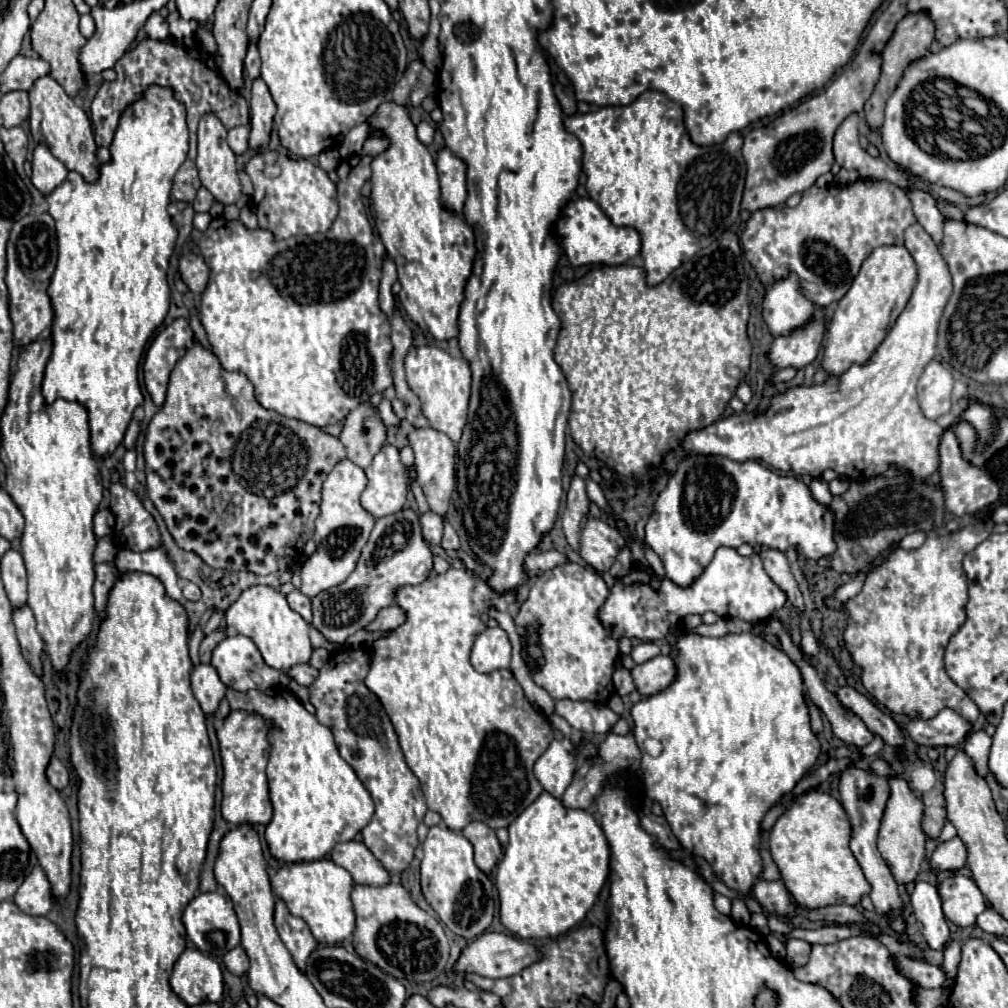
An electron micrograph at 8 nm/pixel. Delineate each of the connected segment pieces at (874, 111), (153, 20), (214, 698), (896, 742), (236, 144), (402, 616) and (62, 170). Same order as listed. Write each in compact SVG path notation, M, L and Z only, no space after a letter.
M910 13L910 15L906 15L906 17L896 25L896 31L894 31L892 39L888 41L888 45L886 45L886 49L884 49L884 53L882 53L882 59L884 59L884 61L882 61L880 79L878 79L878 83L876 83L876 87L874 87L872 97L870 97L870 99L866 101L866 105L864 105L866 123L868 123L872 129L880 131L882 121L884 121L884 103L886 103L886 99L894 93L894 89L896 89L898 83L902 81L904 69L906 69L912 61L924 57L924 55L928 53L932 41L934 41L934 23L928 19L926 13Z
M152 13L144 25L146 33L150 39L168 39L170 31L168 31L168 23L160 13Z
M202 663L194 667L190 679L192 679L192 693L200 703L202 711L206 715L214 715L220 699L226 693L226 685L218 679L218 673L214 671L212 665L202 665Z
M846 685L846 687L838 687L836 699L846 709L854 711L866 723L866 727L872 733L880 735L888 745L892 745L896 749L904 745L904 735L902 735L902 731L898 731L898 723L890 715L882 713L866 695L862 695L856 689Z
M234 127L228 131L226 141L236 155L242 155L248 149L248 135L250 135L248 127Z
M390 605L386 609L382 609L376 619L366 627L368 631L390 631L400 627L406 621L406 613L404 609L400 609L398 605Z
M36 145L34 149L34 157L32 157L32 183L44 193L48 195L54 187L58 187L58 183L62 183L62 179L66 179L68 169L64 167L64 163L60 159L56 159L52 155L52 151L46 145Z

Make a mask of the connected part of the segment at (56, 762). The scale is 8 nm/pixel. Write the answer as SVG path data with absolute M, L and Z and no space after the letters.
M58 757L50 759L50 763L46 767L46 777L54 789L64 789L68 785L68 771Z

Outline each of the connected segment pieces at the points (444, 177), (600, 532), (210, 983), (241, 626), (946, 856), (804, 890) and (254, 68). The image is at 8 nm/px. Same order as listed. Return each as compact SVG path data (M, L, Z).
M442 149L436 159L440 175L440 199L448 211L462 215L466 201L466 165L450 149Z
M590 519L580 533L580 557L592 565L598 573L606 573L620 549L626 547L624 537L618 529L610 527L600 519Z
M188 947L174 965L170 987L186 1005L196 1005L204 1001L218 1003L224 995L220 965L200 953L196 947Z
M254 585L244 589L240 597L226 609L224 619L230 631L234 629L236 633L250 637L264 661L274 669L288 671L296 663L306 663L312 655L312 643L308 637L310 627L296 611L290 609L286 597L270 585Z
M960 837L938 843L930 857L930 867L938 873L942 871L958 871L966 865L966 847Z
M810 791L800 797L796 797L796 803L776 821L776 825L770 831L770 853L774 857L774 863L778 865L782 873L782 881L786 883L790 895L796 899L800 907L806 909L820 909L830 905L858 905L864 895L870 893L870 883L864 879L864 873L856 861L856 857L850 851L850 837L852 837L852 825L844 811L844 807L828 793L824 791Z
M256 45L248 47L248 55L244 59L244 71L246 71L246 79L250 81L260 77L260 55L258 55Z

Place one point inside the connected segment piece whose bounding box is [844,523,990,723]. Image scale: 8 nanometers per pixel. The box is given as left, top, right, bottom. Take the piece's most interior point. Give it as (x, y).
(912, 604)

